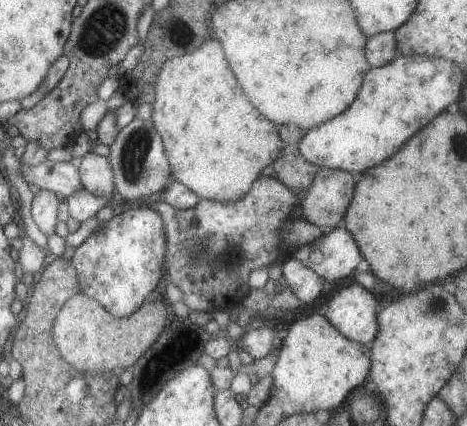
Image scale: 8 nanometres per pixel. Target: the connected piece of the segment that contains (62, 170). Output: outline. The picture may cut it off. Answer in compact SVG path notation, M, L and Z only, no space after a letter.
M45 159L39 164L25 164L22 160L19 160L18 173L22 176L22 179L27 184L34 185L37 189L45 189L53 191L60 199L65 199L75 189L78 189L81 185L79 180L79 173L75 170L76 162L56 162L50 159Z

